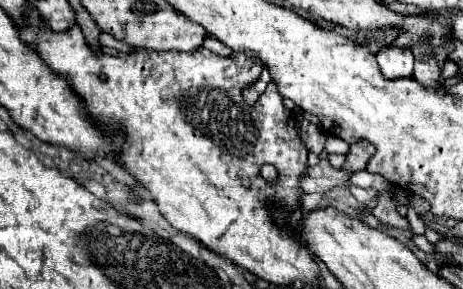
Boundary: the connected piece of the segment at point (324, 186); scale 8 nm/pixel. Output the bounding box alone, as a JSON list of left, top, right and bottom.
[300,158,350,194]

